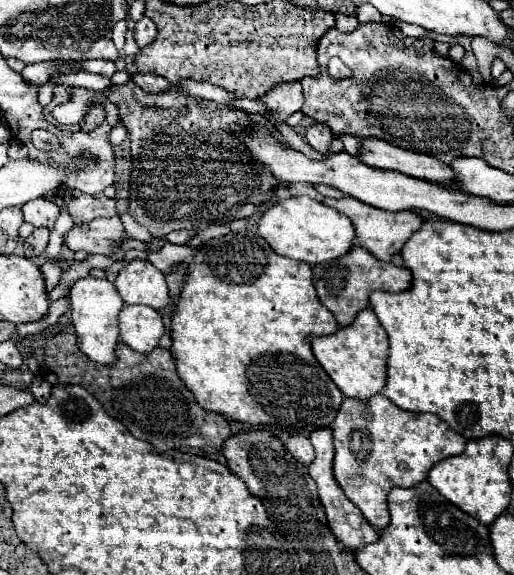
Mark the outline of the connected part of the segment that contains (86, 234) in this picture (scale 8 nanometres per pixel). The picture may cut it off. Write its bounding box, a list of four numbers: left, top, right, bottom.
[63,216,125,256]

